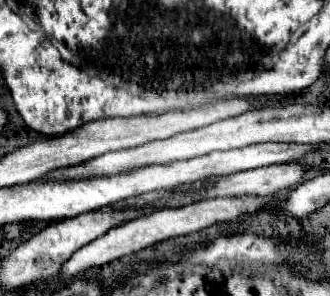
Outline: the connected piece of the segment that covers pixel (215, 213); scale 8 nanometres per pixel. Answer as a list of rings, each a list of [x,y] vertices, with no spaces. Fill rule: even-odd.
[[[240,196],[240,198],[214,198],[214,200],[204,200],[204,202],[196,202],[192,206],[184,206],[184,208],[178,208],[178,210],[160,210],[160,212],[154,212],[150,216],[144,216],[144,218],[138,218],[134,222],[126,222],[122,226],[118,226],[116,230],[110,230],[106,232],[102,238],[96,238],[96,242],[90,242],[86,244],[84,248],[80,248],[60,270],[60,276],[62,280],[72,280],[74,276],[90,270],[90,268],[96,268],[96,266],[102,266],[102,264],[108,264],[116,258],[122,258],[126,254],[132,254],[132,252],[138,252],[142,248],[148,248],[160,240],[166,240],[166,238],[174,238],[174,236],[182,236],[182,234],[190,234],[190,232],[198,232],[198,230],[204,230],[216,222],[224,222],[224,220],[234,220],[238,218],[240,214],[252,214],[256,210],[260,210],[262,206],[266,206],[272,198],[270,196]]]

